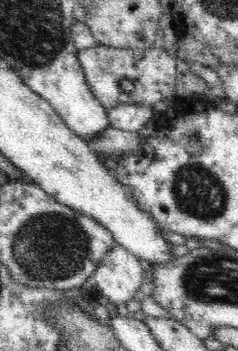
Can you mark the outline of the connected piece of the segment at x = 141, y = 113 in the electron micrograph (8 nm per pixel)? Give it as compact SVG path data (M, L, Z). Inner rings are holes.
M117 104L107 110L110 127L137 132L144 123L156 116L151 108L139 104Z

